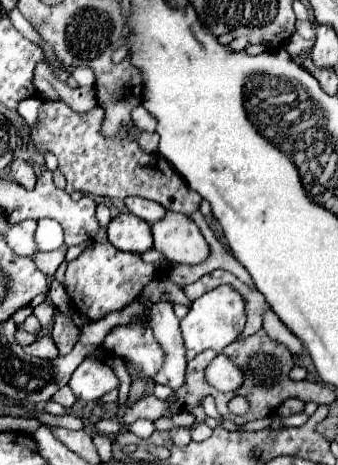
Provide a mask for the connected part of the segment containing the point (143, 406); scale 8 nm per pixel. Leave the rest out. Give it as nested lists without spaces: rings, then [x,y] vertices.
[[[145,395],[143,399],[139,399],[137,403],[127,407],[127,411],[123,415],[123,423],[129,425],[129,423],[133,423],[137,419],[143,419],[143,417],[151,419],[151,421],[157,421],[163,415],[167,415],[167,403],[157,399],[155,395]]]

